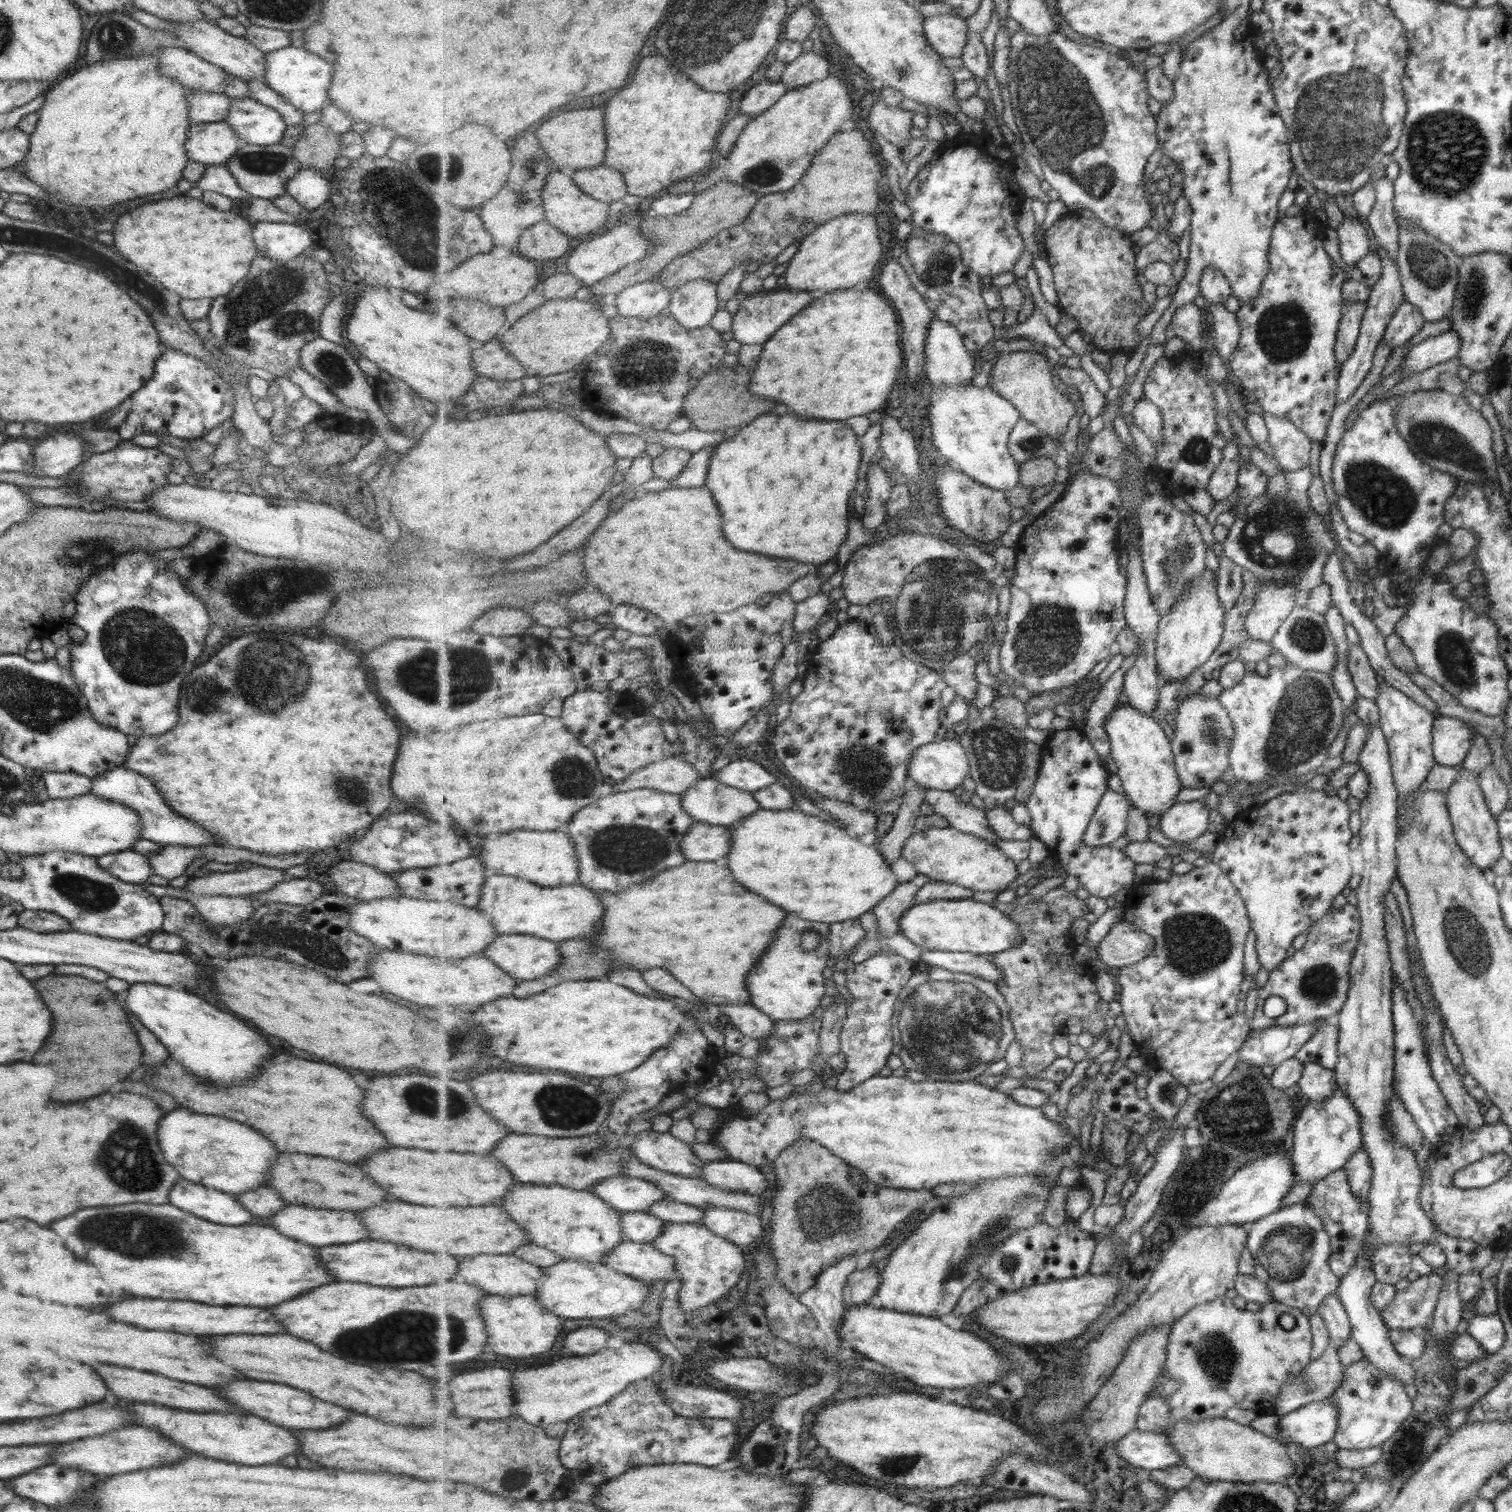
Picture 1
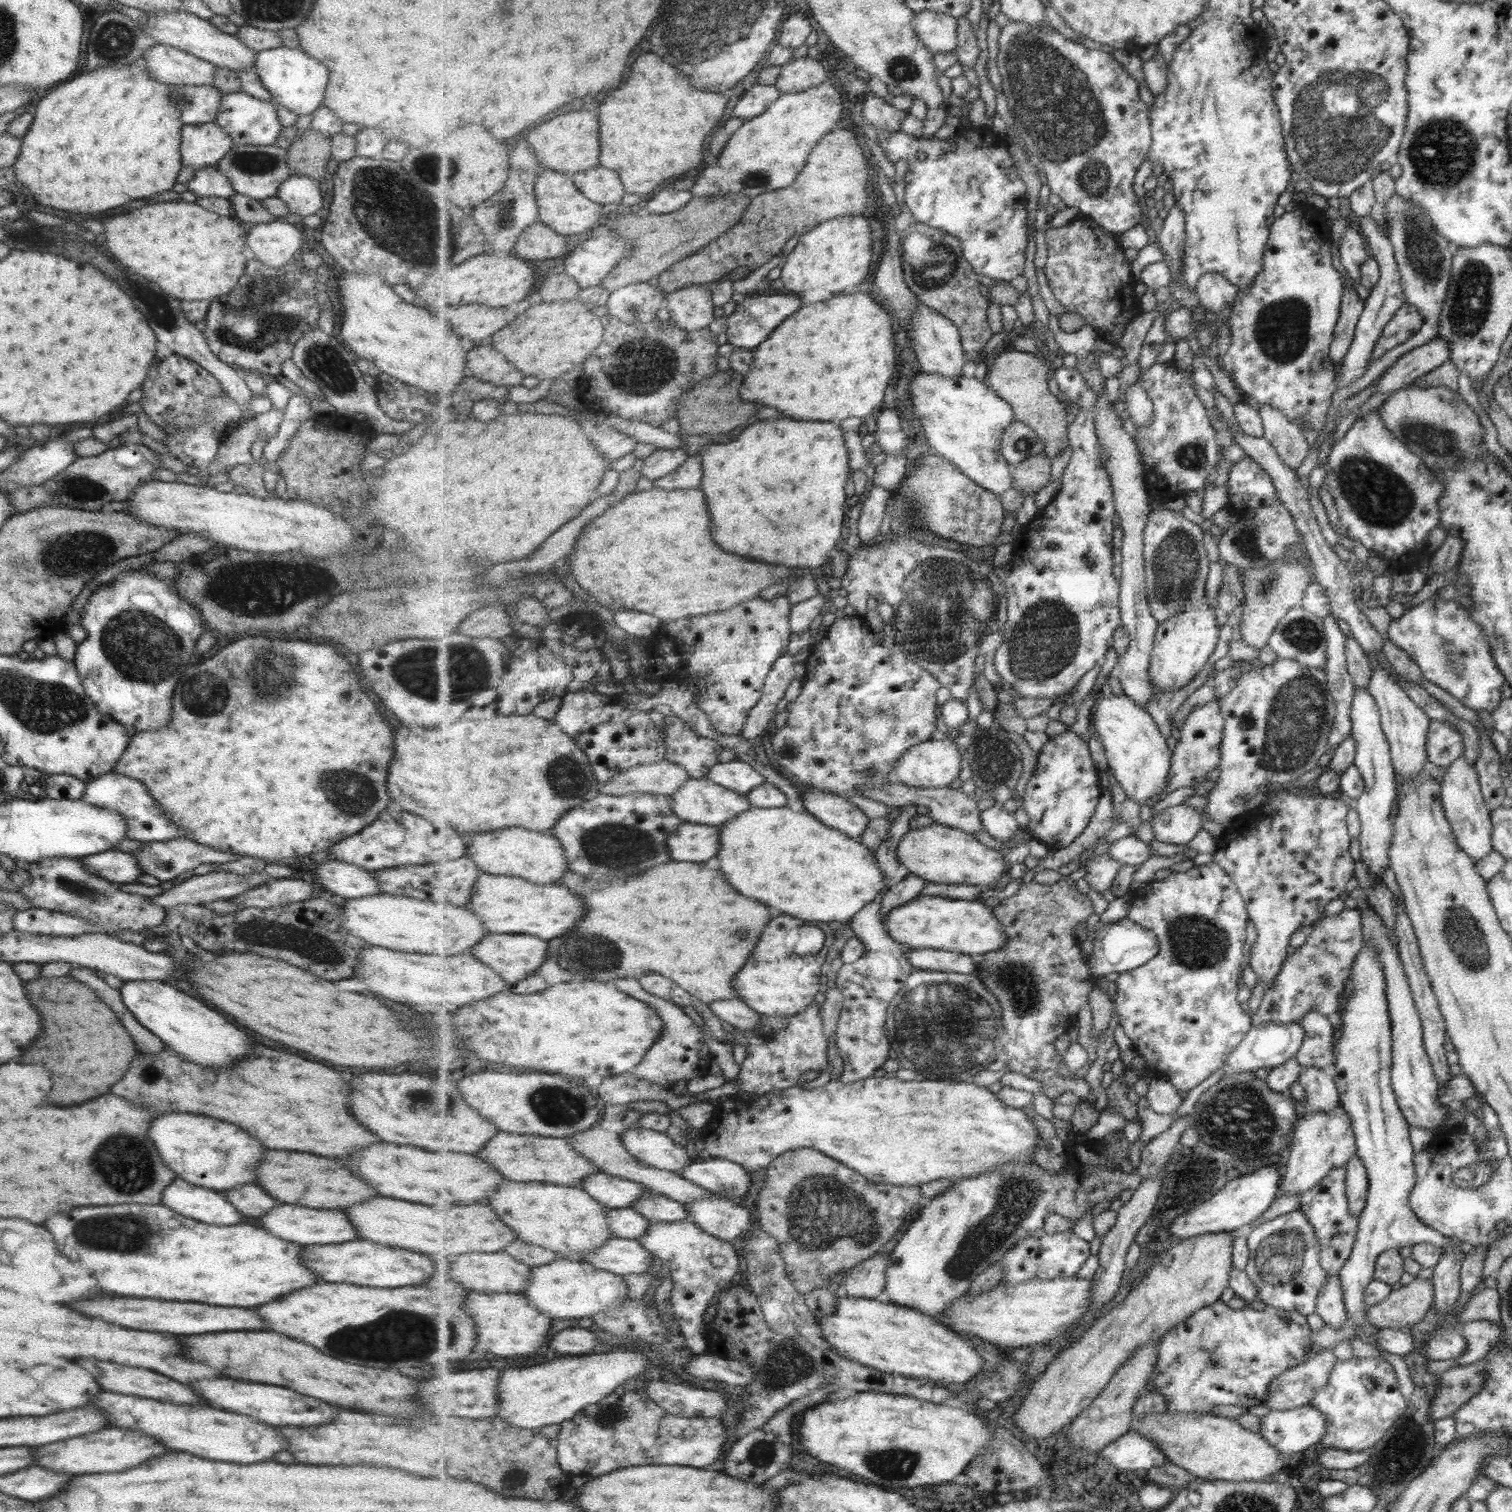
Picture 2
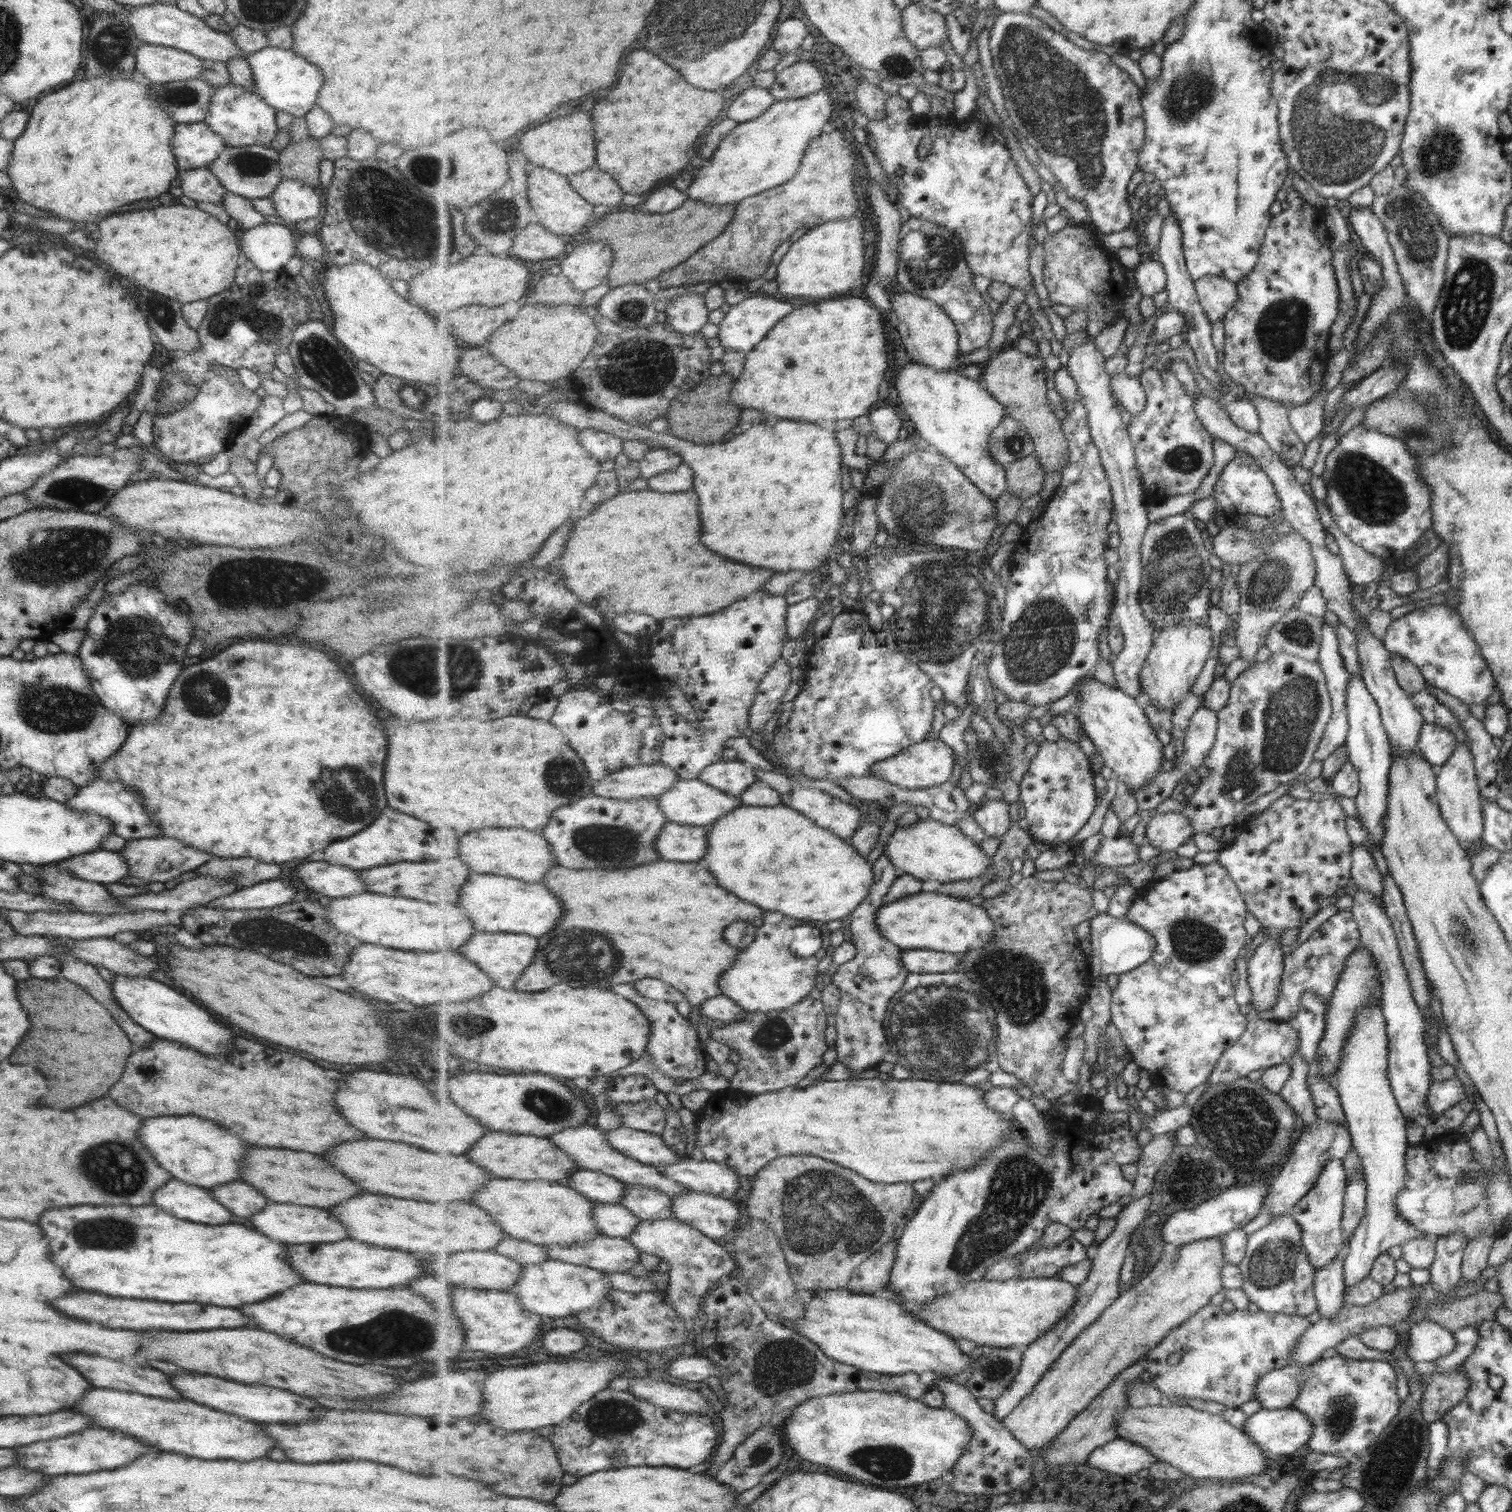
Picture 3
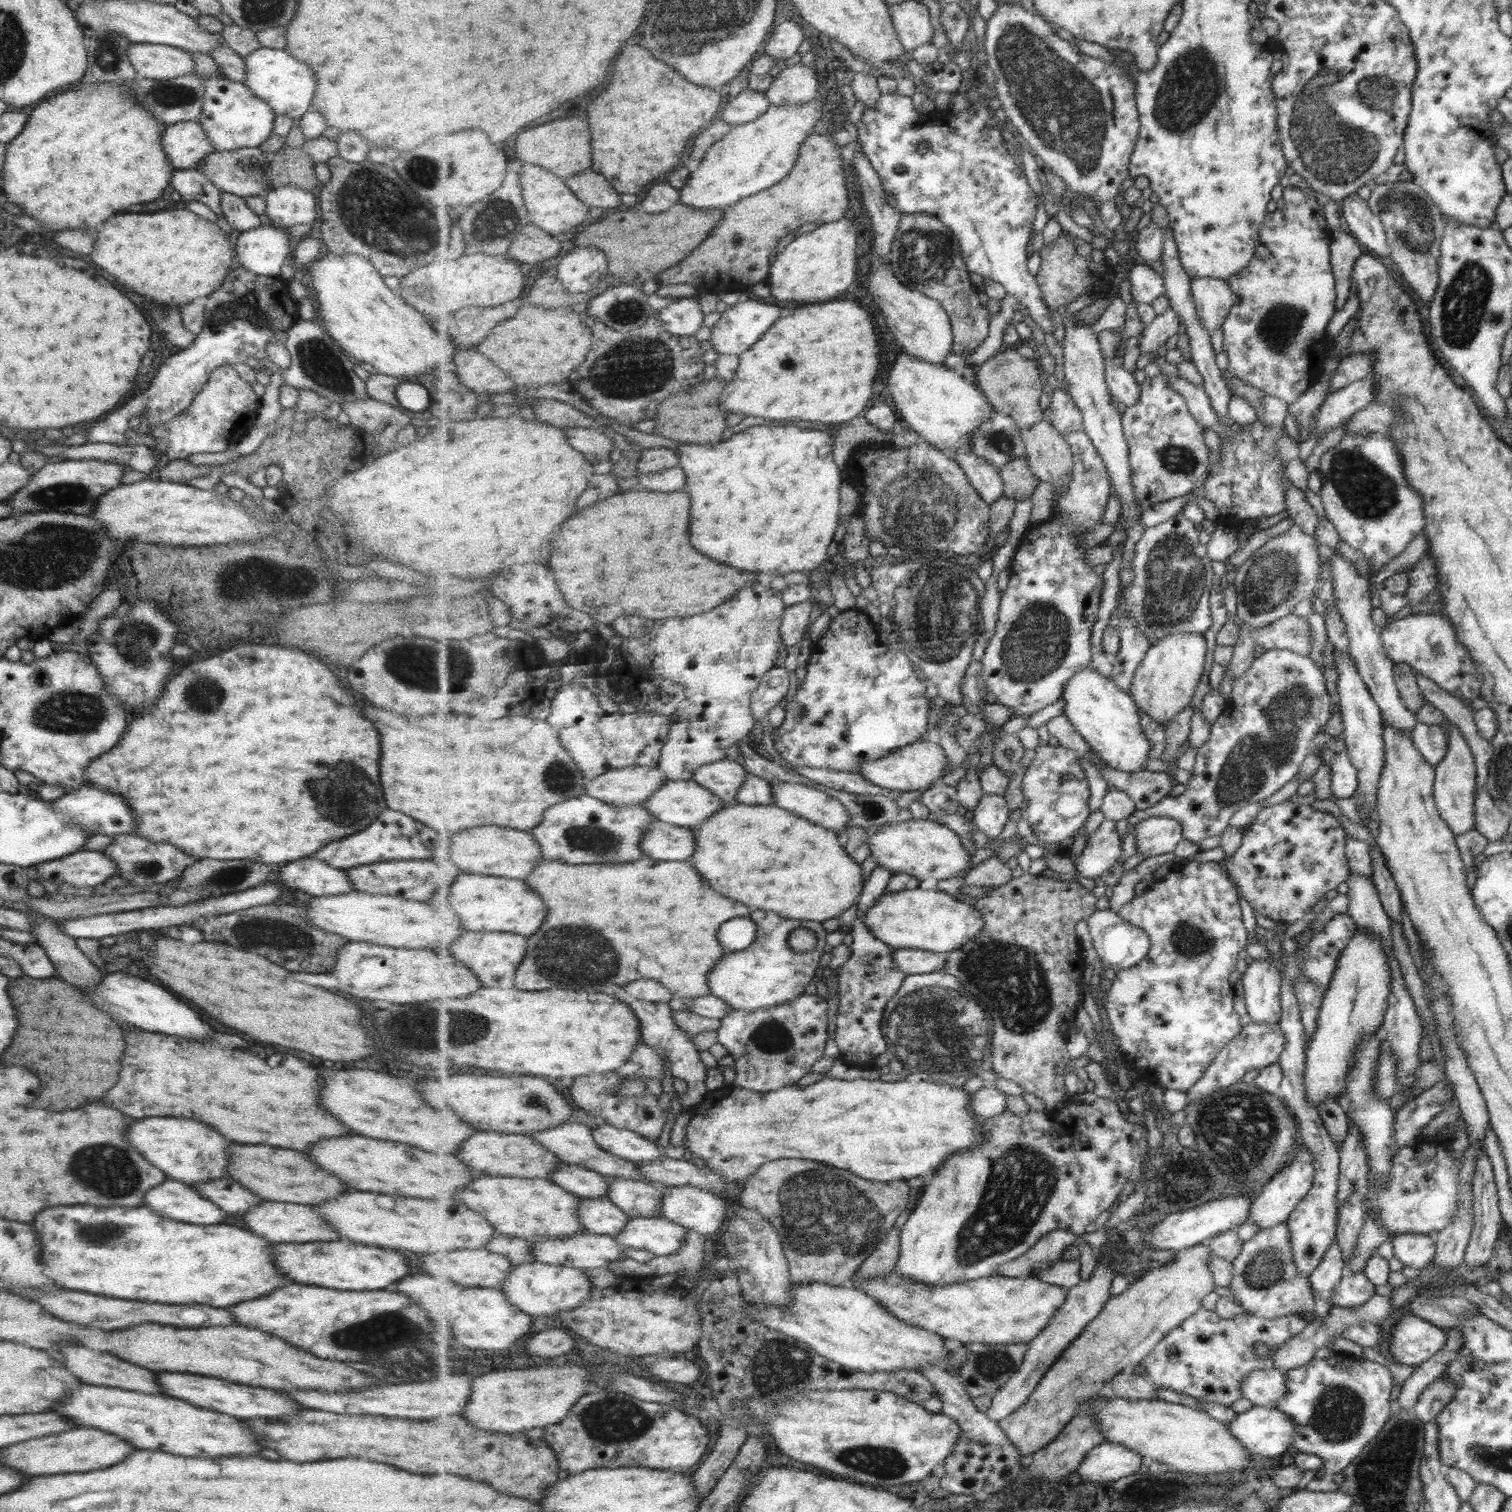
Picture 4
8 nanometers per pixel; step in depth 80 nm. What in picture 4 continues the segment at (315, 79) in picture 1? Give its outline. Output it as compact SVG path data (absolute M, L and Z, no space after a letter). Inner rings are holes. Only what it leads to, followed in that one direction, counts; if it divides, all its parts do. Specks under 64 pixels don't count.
M259 47L243 58L243 84L259 100L269 105L276 119L284 117L286 120L298 119L305 111L310 110L310 102L315 90L315 77L310 68L297 62L283 49L268 49Z

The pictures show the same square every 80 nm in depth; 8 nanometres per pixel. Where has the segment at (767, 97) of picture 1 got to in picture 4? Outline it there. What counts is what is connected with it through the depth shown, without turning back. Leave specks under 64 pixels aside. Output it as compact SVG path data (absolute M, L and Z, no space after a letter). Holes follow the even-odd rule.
M746 88L726 102L721 118L732 125L743 125L763 116L770 106L765 92Z

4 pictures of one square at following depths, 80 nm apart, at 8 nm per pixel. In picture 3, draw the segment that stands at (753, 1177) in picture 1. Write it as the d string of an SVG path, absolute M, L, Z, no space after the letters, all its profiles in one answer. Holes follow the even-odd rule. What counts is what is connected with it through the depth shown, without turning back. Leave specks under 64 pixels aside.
M683 1156L676 1163L658 1169L671 1180L680 1182L690 1190L719 1197L731 1198L739 1190L739 1175L726 1164L697 1161Z

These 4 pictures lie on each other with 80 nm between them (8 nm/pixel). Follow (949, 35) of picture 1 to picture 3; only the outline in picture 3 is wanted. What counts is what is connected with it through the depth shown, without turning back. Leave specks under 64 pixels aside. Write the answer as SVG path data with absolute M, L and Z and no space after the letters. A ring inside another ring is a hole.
M908 5L903 9L904 31L919 49L937 48L949 40L947 19L927 6Z

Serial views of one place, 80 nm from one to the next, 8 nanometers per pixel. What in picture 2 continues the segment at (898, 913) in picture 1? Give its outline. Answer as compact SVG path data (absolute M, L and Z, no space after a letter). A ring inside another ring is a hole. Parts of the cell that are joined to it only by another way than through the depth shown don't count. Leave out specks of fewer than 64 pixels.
M909 873L904 879L890 887L889 892L884 895L881 906L881 915L884 920L893 910L915 901L915 898L925 891L927 883L929 883L927 880Z

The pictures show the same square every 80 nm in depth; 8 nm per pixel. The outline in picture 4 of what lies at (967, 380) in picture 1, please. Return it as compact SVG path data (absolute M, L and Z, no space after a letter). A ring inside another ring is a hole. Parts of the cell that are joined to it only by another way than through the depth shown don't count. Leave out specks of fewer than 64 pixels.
M876 258L879 262L878 267L869 269L870 273L866 278L868 290L874 294L874 302L880 310L882 316L885 316L885 322L889 330L893 332L895 340L903 346L903 352L917 359L939 364L947 358L947 354L954 353L954 334L945 307L934 298L912 289L898 278L891 265L881 262L881 258Z

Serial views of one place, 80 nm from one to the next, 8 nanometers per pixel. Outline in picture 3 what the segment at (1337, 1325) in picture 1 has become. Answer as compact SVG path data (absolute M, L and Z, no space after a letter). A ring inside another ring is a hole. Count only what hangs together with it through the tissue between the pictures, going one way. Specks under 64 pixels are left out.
M1339 1253L1329 1264L1316 1269L1313 1277L1313 1294L1316 1311L1323 1318L1333 1318L1344 1305L1345 1284L1342 1277L1344 1253Z

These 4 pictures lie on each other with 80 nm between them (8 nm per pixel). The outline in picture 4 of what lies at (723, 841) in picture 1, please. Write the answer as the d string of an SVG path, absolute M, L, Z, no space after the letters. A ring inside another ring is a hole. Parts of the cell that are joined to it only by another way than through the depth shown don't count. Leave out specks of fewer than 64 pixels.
M657 819L648 826L641 851L661 861L690 861L697 853L697 828L677 826Z

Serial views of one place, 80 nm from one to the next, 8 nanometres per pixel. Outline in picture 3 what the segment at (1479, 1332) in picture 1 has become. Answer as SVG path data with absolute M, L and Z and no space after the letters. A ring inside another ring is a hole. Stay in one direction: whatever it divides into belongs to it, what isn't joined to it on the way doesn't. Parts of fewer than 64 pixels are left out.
M1475 1326L1461 1328L1452 1334L1453 1339L1455 1339L1455 1348L1447 1356L1441 1356L1441 1358L1432 1361L1436 1366L1435 1373L1455 1370L1465 1360L1469 1360L1469 1356L1473 1354L1473 1350L1479 1342L1479 1331L1475 1329Z

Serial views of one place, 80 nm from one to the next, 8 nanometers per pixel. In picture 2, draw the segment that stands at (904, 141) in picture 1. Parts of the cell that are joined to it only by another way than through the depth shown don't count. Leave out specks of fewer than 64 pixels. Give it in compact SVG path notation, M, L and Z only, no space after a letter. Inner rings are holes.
M872 91L865 97L862 114L877 130L887 132L900 131L901 122L908 115L907 111L897 110Z

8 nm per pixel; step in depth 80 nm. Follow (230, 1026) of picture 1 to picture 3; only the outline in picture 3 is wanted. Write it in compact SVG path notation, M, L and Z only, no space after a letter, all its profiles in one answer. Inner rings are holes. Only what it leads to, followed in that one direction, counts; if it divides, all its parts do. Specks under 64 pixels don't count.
M114 976L110 983L111 994L117 1006L143 1030L155 1034L157 1038L177 1042L189 1050L197 1050L203 1054L223 1054L229 1050L231 1032L217 1024L205 1010L191 1004L185 996L177 994L175 990L167 988L149 978L133 978Z

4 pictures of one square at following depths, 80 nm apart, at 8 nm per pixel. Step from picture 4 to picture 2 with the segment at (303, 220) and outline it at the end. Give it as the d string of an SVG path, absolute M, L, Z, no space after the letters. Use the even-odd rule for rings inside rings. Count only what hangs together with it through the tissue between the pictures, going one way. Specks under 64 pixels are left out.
M290 175L277 187L276 197L288 206L293 216L309 216L323 206L323 198L318 183L306 176Z

